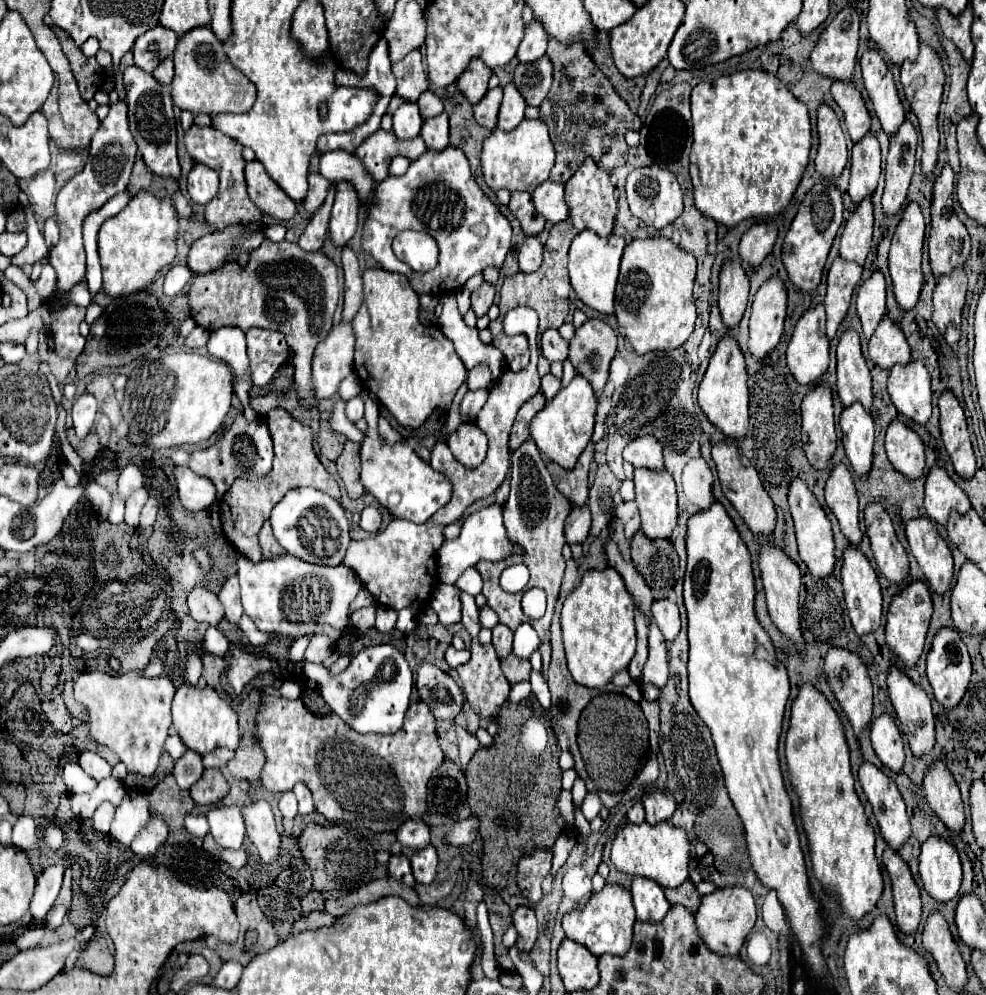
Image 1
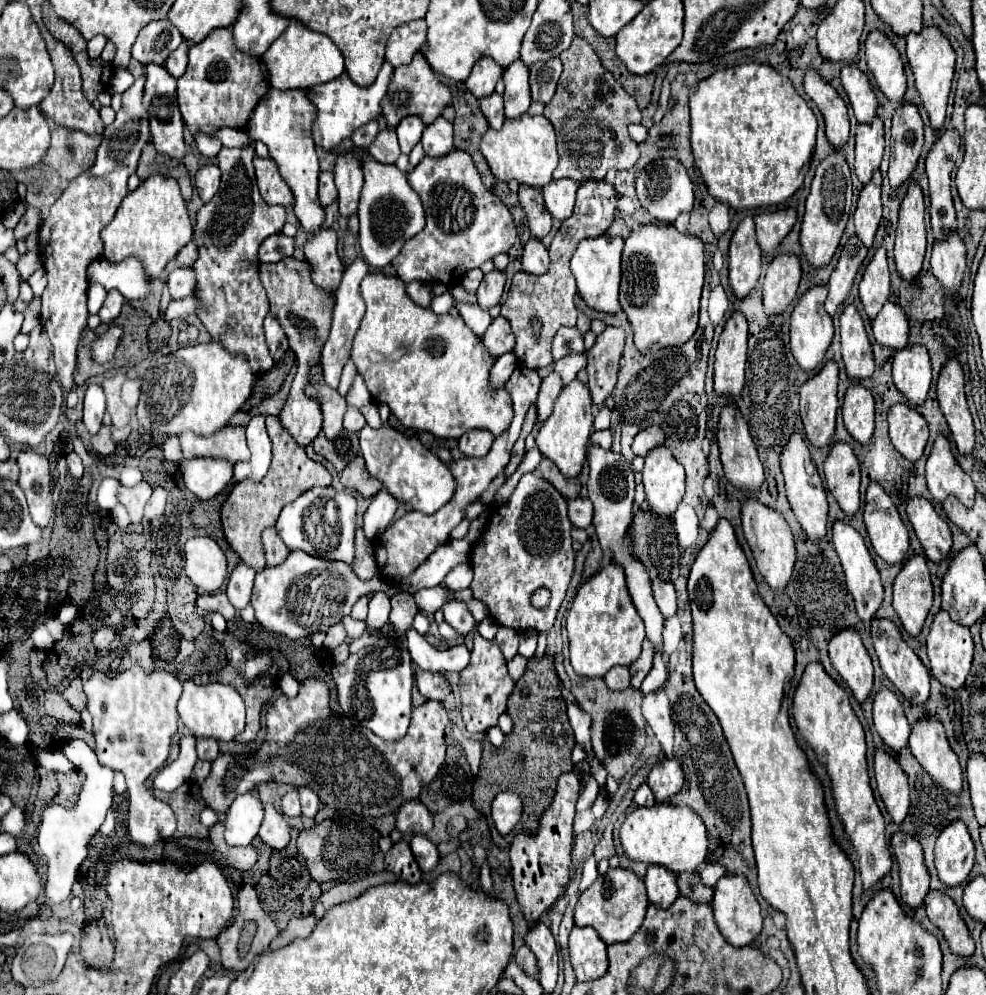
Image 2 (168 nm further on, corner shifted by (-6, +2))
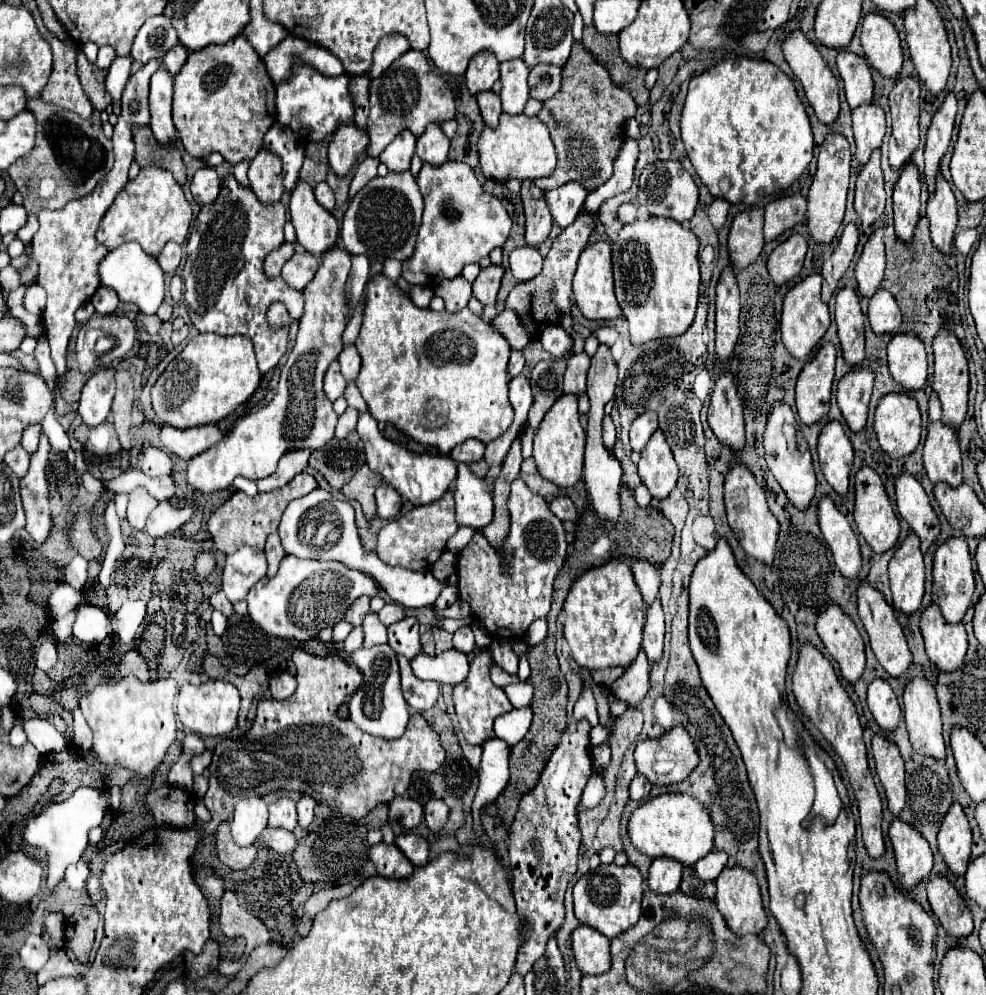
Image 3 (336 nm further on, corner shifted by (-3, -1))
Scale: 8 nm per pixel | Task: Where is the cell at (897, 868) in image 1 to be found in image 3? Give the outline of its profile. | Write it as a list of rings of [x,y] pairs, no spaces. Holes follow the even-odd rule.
[[[895,819],[889,827],[889,839],[895,849],[899,883],[905,891],[913,891],[921,879],[931,875],[933,853],[927,841],[907,823]]]

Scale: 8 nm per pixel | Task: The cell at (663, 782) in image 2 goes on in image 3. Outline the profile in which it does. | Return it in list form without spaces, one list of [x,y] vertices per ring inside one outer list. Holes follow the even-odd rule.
[[[675,727],[657,739],[637,743],[635,763],[637,763],[637,771],[641,775],[645,775],[653,785],[663,787],[663,785],[675,785],[675,783],[681,783],[683,779],[687,779],[689,773],[697,765],[697,753],[695,753],[693,741],[687,735],[687,731],[683,731],[683,727]]]

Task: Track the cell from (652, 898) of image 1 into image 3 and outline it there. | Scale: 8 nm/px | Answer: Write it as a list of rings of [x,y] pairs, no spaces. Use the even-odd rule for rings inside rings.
[[[667,857],[655,859],[651,863],[649,877],[647,877],[649,889],[659,895],[675,893],[681,883],[681,871],[683,871],[683,865],[679,865],[679,861],[671,861]]]

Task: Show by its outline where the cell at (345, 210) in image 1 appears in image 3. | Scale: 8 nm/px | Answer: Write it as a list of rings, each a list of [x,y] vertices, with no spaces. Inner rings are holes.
[[[343,125],[329,143],[329,165],[339,179],[343,179],[355,165],[357,157],[365,153],[369,145],[369,135],[359,133],[355,125]]]

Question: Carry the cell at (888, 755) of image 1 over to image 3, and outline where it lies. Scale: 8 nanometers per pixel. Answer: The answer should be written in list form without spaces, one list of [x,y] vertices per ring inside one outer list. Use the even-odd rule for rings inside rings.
[[[875,679],[869,685],[867,705],[869,705],[873,719],[877,721],[877,725],[883,731],[895,731],[895,727],[899,725],[899,719],[901,719],[901,709],[899,709],[899,701],[887,681]]]

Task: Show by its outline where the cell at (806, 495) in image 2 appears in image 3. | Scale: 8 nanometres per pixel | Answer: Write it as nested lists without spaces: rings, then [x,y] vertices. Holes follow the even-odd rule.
[[[785,403],[775,405],[769,413],[767,429],[765,429],[765,461],[771,473],[775,475],[775,479],[779,481],[781,489],[785,491],[787,499],[791,501],[791,505],[799,509],[801,513],[805,513],[815,497],[817,481],[815,481],[815,471],[811,465],[811,453],[809,453],[807,441],[803,439],[803,433],[799,431],[799,425],[795,421],[791,407]]]

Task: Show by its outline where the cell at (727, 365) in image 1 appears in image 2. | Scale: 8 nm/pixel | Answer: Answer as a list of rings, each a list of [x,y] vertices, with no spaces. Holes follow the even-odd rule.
[[[740,310],[728,318],[716,348],[714,362],[714,388],[718,394],[736,400],[744,386],[744,368],[746,368],[746,338],[748,324]]]

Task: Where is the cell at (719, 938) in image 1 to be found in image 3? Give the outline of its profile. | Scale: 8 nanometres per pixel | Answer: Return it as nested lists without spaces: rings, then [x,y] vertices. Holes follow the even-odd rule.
[[[739,865],[735,867],[725,867],[721,871],[721,875],[715,879],[717,885],[717,895],[715,895],[715,903],[721,911],[721,915],[725,917],[729,929],[737,935],[759,935],[765,925],[767,925],[767,915],[763,911],[763,903],[761,903],[761,895],[759,895],[759,885],[755,875],[749,869],[743,869]]]

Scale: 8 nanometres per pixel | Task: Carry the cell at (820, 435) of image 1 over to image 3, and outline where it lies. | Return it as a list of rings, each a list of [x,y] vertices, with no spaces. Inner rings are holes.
[[[825,343],[797,379],[797,413],[803,425],[815,425],[829,413],[835,375],[835,347]]]

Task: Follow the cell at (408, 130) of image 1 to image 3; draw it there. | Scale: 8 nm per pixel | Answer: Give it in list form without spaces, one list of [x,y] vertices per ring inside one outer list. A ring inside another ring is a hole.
[[[405,129],[379,155],[379,159],[389,167],[389,171],[405,171],[405,169],[409,169],[413,153],[415,153],[415,135]]]

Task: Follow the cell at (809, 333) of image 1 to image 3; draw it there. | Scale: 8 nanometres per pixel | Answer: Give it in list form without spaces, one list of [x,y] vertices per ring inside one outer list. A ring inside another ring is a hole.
[[[809,275],[785,295],[783,315],[781,315],[781,337],[783,337],[783,345],[795,359],[805,361],[809,357],[809,353],[817,347],[821,337],[827,333],[829,323],[831,319],[827,305],[821,301],[821,275]]]

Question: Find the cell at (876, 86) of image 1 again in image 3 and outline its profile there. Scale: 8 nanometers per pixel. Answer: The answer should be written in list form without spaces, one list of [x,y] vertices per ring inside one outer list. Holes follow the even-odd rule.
[[[867,15],[861,27],[861,43],[869,65],[885,79],[897,79],[901,73],[903,51],[899,35],[883,15]]]

